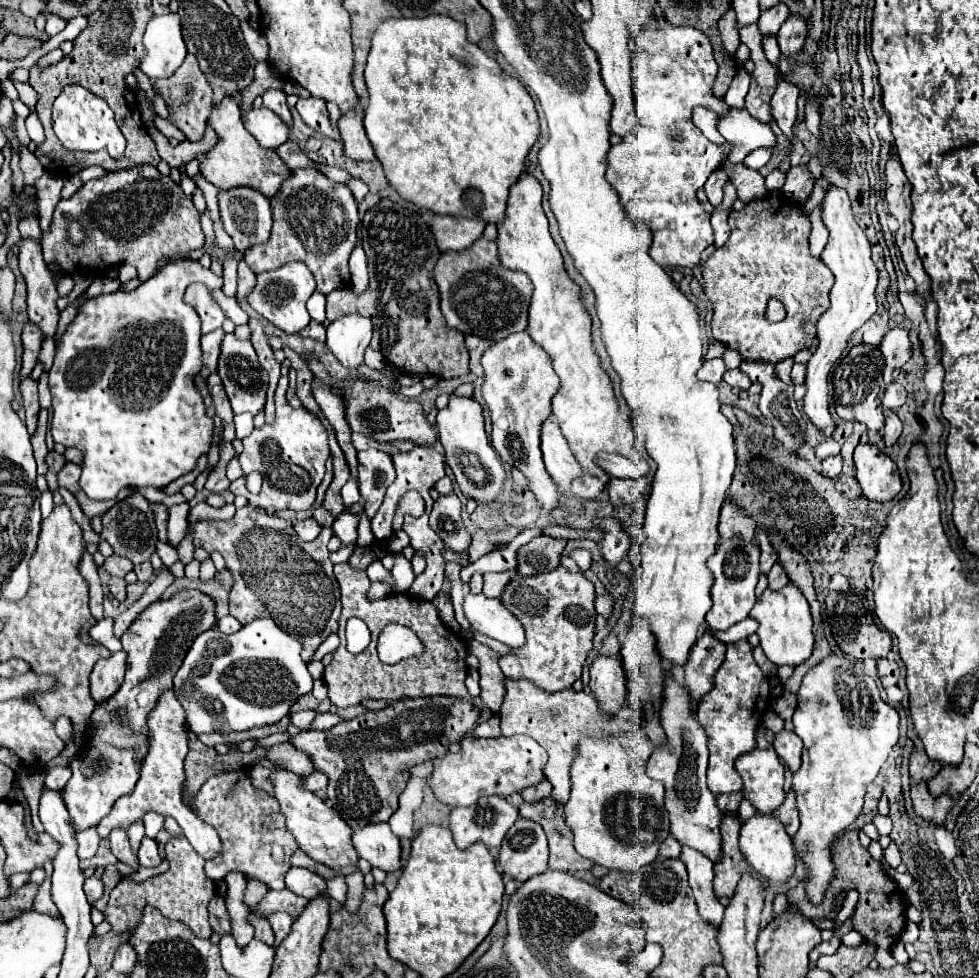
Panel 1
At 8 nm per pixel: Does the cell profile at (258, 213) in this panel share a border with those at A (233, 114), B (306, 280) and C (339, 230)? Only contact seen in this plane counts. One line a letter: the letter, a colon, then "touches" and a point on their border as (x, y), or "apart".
A: touches (248, 187)
B: apart
C: touches (270, 229)

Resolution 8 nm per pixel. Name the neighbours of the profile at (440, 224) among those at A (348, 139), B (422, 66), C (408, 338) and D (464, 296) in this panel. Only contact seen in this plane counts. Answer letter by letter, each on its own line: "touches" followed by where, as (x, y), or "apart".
A: apart
B: touches (460, 216)
C: touches (434, 236)
D: touches (462, 249)

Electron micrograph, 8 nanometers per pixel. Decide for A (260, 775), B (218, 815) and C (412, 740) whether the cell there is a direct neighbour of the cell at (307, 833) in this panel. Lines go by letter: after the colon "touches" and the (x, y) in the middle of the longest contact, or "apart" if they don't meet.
A: touches (271, 783)
B: touches (285, 821)
C: touches (338, 814)

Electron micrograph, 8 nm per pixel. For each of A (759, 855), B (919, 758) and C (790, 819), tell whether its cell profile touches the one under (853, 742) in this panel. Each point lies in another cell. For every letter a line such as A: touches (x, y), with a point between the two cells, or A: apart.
A: touches (792, 844)
B: apart
C: touches (798, 812)

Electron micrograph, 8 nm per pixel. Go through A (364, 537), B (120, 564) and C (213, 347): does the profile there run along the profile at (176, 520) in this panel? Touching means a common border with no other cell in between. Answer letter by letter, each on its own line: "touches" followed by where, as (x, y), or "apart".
A: apart
B: apart
C: apart

